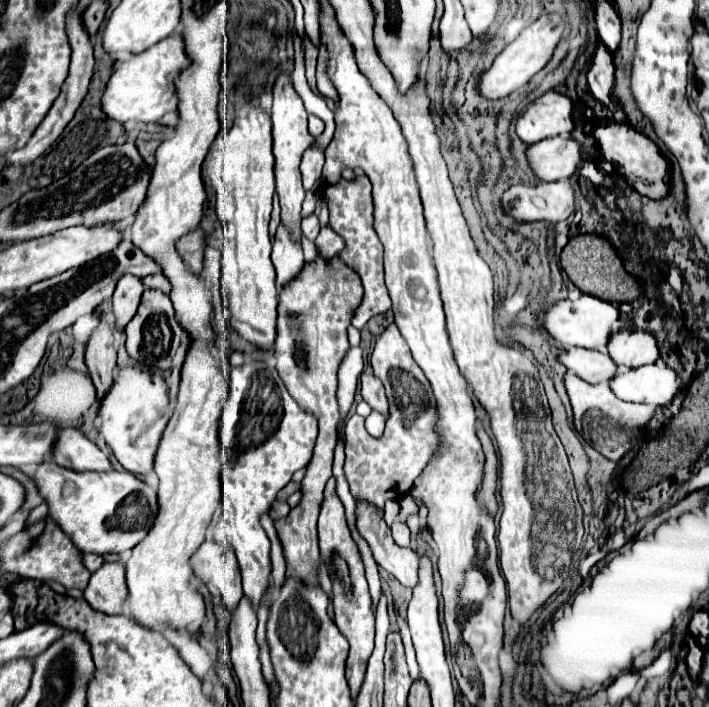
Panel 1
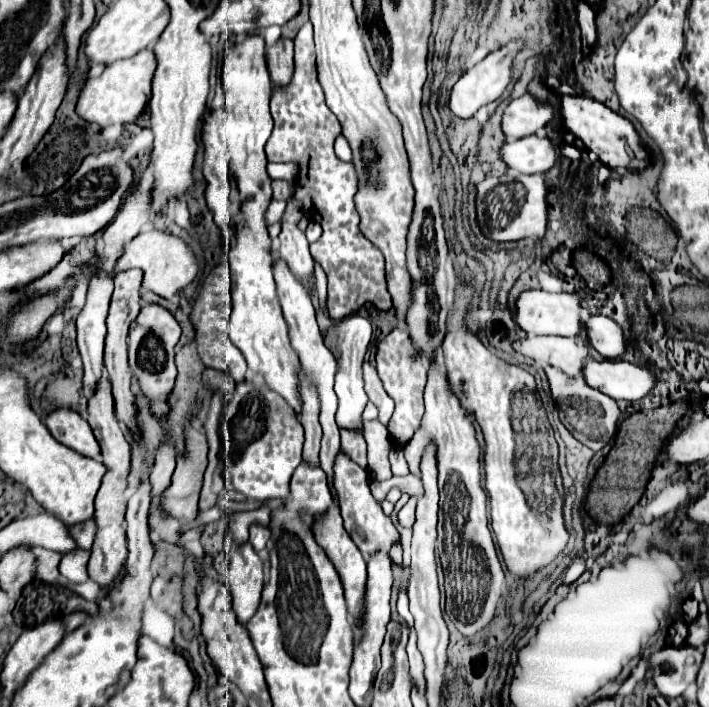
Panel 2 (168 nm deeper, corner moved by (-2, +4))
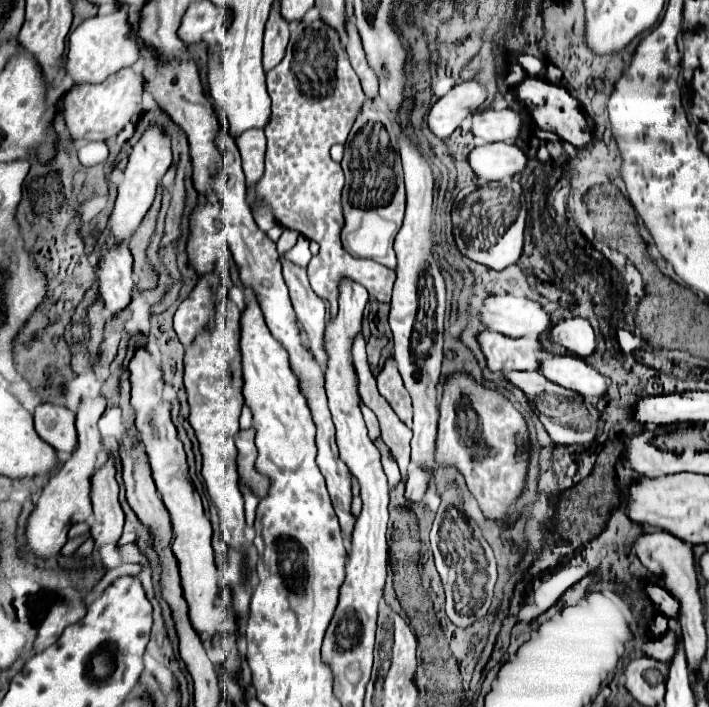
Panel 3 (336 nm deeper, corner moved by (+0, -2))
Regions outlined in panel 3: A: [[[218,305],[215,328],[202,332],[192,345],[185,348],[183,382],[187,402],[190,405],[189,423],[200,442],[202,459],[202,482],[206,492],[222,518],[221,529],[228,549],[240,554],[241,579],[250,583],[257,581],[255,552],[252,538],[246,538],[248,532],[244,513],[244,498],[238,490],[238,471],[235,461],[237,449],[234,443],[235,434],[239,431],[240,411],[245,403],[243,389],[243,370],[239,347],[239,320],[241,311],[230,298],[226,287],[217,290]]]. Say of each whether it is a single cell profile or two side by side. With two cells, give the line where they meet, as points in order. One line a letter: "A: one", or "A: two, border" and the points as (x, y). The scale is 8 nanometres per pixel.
A: one

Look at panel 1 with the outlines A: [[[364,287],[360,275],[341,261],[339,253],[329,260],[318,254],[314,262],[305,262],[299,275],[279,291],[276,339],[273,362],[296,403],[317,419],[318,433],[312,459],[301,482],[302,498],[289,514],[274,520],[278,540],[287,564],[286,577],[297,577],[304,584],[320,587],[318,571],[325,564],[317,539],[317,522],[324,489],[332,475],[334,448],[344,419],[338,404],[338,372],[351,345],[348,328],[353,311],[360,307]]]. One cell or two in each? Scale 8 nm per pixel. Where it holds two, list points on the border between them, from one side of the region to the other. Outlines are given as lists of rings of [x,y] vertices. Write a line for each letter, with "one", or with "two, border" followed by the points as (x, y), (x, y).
A: one

